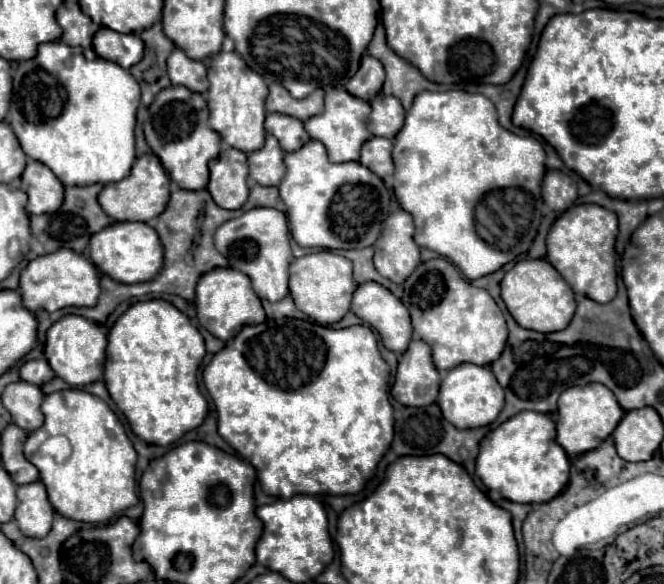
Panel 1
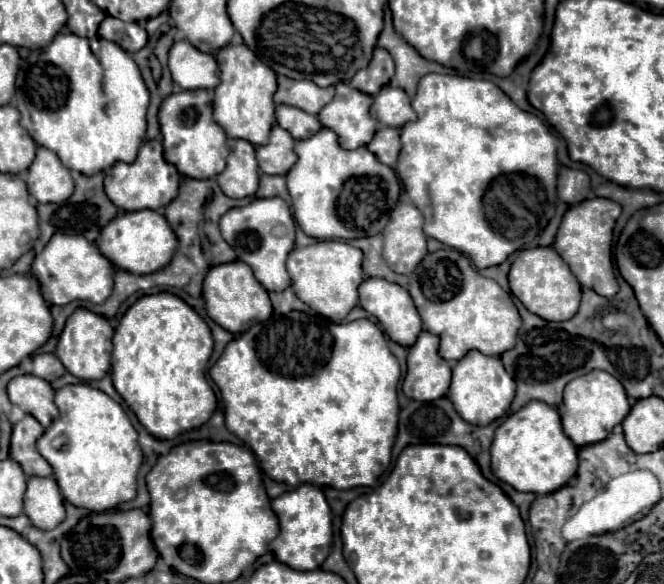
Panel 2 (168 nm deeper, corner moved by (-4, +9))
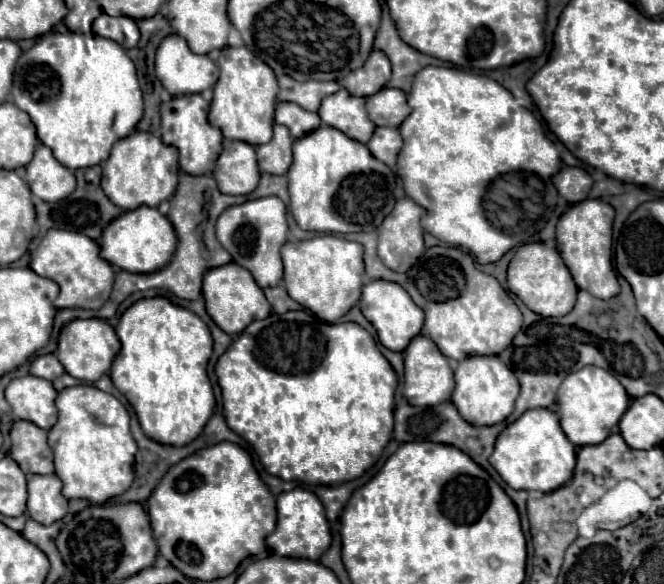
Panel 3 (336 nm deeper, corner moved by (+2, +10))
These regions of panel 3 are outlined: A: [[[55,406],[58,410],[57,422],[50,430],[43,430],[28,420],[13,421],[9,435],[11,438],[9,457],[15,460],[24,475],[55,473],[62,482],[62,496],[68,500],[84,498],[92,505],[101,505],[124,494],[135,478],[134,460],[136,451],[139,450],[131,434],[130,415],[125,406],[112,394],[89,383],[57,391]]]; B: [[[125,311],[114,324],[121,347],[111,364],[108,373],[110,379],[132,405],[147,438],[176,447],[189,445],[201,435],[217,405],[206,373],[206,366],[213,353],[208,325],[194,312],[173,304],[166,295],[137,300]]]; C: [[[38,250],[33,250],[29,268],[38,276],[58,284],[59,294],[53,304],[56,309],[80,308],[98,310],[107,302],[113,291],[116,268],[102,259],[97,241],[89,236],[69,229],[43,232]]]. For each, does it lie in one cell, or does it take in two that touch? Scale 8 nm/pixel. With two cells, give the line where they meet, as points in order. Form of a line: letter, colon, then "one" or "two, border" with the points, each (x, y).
A: two, border (47, 431), (46, 442), (52, 452), (55, 472)
B: one
C: one

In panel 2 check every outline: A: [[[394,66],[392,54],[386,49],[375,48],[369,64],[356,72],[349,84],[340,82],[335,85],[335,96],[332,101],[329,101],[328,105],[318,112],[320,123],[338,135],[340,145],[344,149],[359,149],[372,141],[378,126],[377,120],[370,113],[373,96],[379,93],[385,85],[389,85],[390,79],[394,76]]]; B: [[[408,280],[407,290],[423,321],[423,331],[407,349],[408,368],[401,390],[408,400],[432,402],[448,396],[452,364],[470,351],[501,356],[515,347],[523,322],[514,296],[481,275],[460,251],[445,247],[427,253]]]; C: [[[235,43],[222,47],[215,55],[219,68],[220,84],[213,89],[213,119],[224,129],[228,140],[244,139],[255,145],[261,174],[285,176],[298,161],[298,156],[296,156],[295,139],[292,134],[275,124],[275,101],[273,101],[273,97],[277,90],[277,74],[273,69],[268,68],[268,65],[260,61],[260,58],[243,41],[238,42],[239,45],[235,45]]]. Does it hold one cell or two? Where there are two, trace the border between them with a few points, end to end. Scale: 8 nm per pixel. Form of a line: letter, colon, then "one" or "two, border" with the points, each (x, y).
A: two, border (349, 83), (354, 88), (372, 96)
B: two, border (423, 330), (427, 330), (439, 338), (438, 352), (447, 361), (452, 363)
C: two, border (274, 123), (271, 127), (267, 143), (255, 146)

